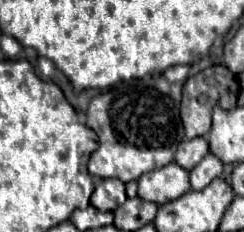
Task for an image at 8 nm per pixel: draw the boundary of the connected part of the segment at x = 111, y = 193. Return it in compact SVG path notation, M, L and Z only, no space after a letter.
M115 178L101 180L95 186L95 192L91 196L91 204L97 210L103 210L103 212L105 210L115 210L119 204L123 204L123 200L127 200L125 184L121 180L115 180Z

